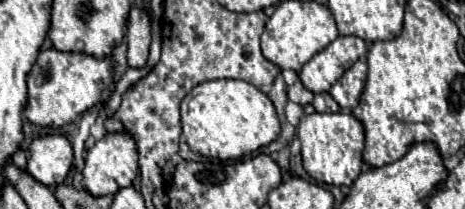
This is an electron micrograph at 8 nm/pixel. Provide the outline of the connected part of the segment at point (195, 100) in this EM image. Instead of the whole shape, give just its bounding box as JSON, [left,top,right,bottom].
[181,79,279,161]

